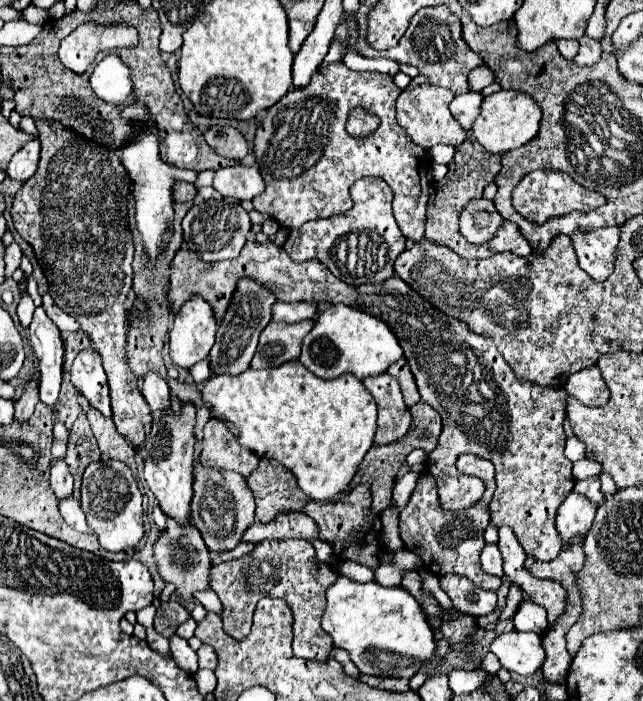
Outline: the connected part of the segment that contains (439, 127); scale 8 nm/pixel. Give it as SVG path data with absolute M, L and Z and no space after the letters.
M416 76L412 78L410 86L402 90L396 102L396 112L398 112L398 124L404 128L404 132L422 148L432 148L436 144L448 144L448 146L460 146L468 134L466 130L454 120L454 116L448 110L450 100L454 98L452 92L448 92L442 86L434 86L428 82L426 76Z

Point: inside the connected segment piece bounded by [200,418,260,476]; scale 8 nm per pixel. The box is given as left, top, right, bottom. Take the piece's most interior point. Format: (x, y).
(220, 449)

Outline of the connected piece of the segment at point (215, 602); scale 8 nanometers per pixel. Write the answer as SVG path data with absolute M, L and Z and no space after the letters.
M202 590L202 592L194 592L194 600L200 602L208 612L216 612L220 614L220 600L214 592L210 590Z

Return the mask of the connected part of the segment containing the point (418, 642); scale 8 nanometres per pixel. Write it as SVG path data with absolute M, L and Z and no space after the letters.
M332 566L332 570L338 574L336 582L330 584L326 590L326 610L322 616L322 630L332 636L332 642L336 648L344 648L360 674L370 676L394 676L394 678L412 678L418 670L432 676L432 672L438 670L442 660L434 656L434 632L432 626L426 620L424 610L420 604L402 588L384 588L376 582L354 582L340 574L338 566Z

